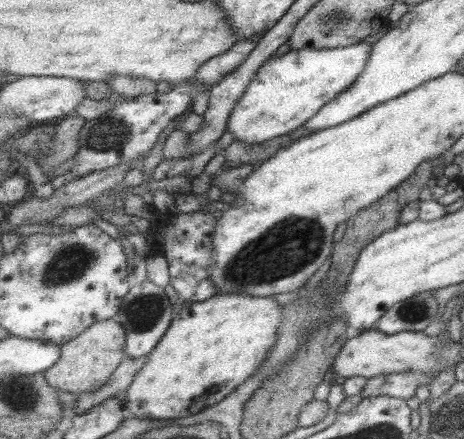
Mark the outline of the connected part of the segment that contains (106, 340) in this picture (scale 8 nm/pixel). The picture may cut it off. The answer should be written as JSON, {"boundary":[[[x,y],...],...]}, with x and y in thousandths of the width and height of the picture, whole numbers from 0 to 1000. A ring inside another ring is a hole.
{"boundary":[[[231,727],[198,736],[181,759],[151,772],[131,788],[131,818],[99,850],[106,872],[131,891],[147,891],[157,900],[170,895],[200,895],[239,859],[244,843],[276,813],[272,802],[274,763],[267,740]]]}

